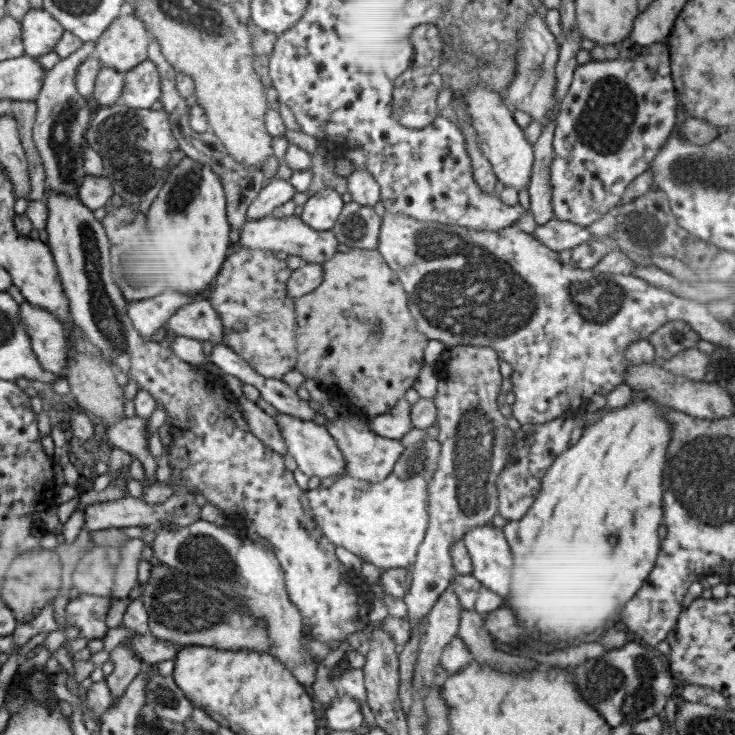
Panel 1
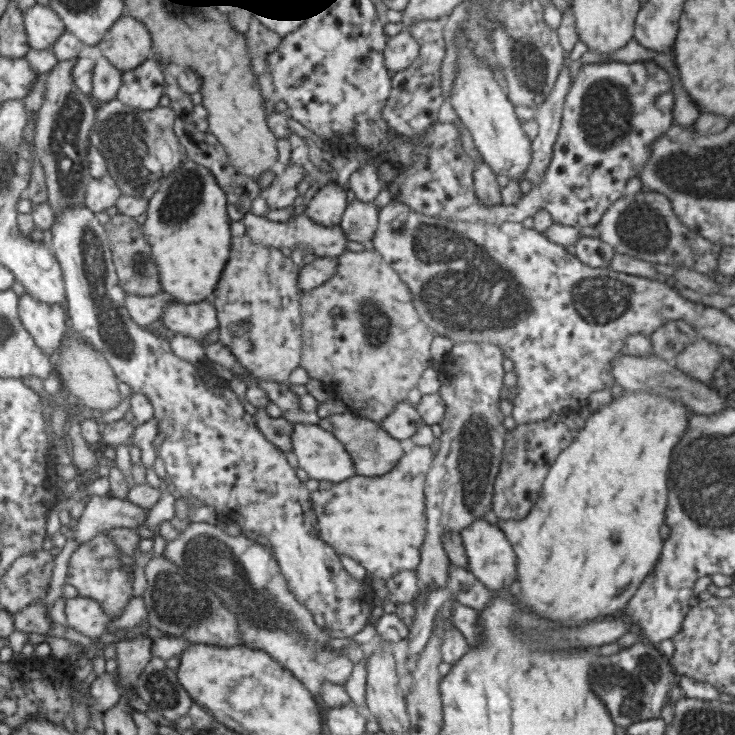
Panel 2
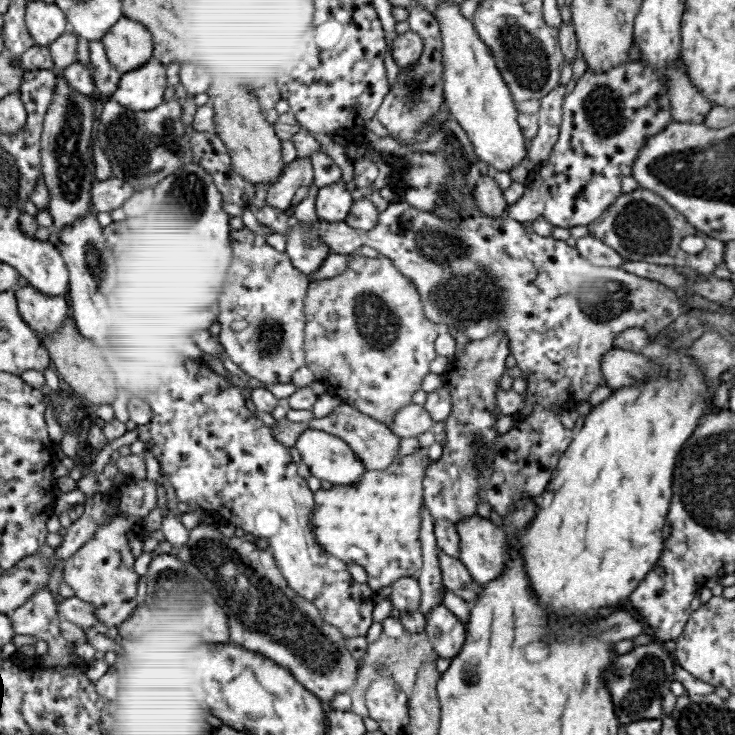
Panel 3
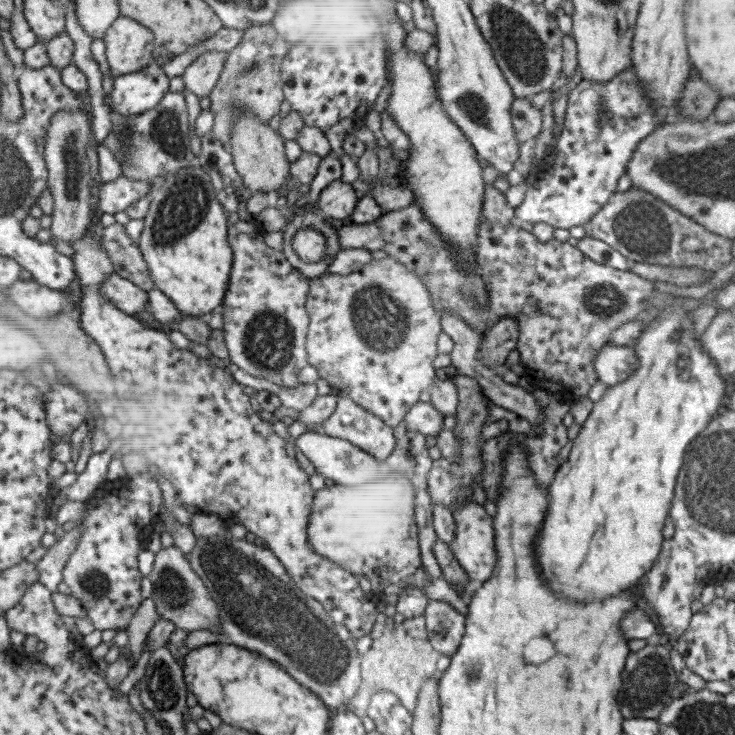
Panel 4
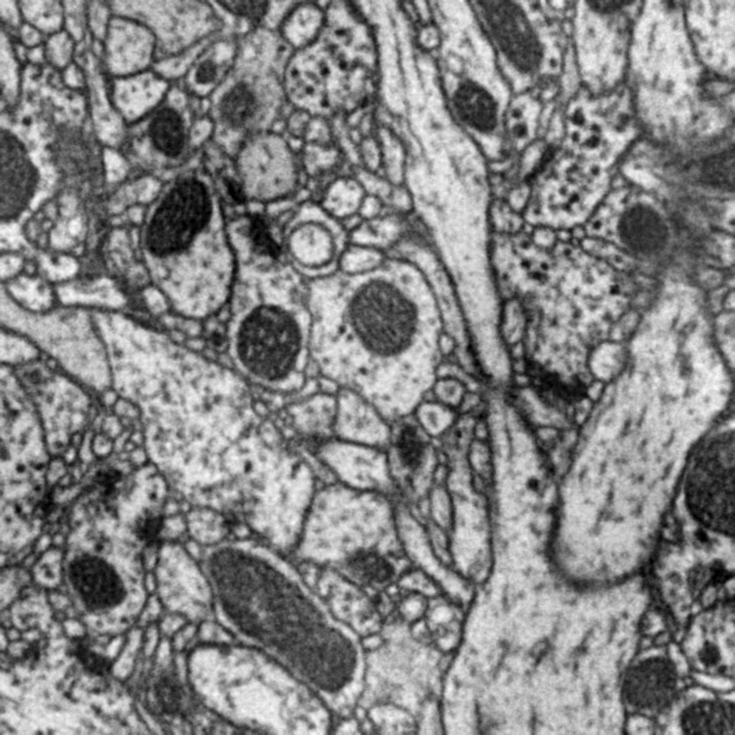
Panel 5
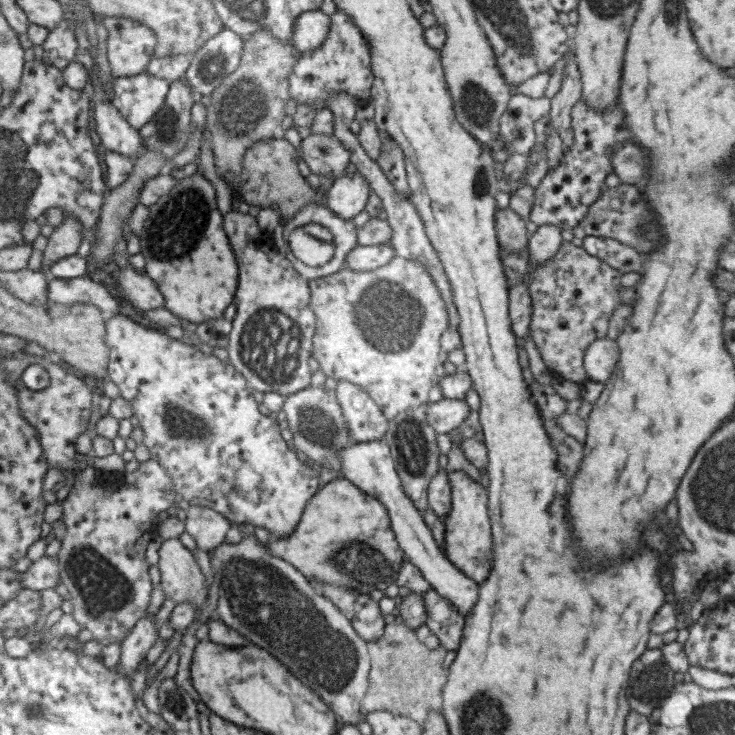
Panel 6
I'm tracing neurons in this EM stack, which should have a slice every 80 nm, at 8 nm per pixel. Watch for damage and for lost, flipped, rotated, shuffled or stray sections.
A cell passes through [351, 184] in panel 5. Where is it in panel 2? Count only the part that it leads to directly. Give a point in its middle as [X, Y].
[327, 207]

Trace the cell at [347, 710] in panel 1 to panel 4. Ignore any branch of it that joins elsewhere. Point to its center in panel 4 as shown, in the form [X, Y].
[345, 728]

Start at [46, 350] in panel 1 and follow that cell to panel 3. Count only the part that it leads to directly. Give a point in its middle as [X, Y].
[45, 315]

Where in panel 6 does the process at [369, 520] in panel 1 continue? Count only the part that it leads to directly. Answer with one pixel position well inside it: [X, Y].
[344, 538]

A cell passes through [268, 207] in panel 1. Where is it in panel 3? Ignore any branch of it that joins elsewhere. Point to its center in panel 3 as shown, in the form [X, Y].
[298, 173]

